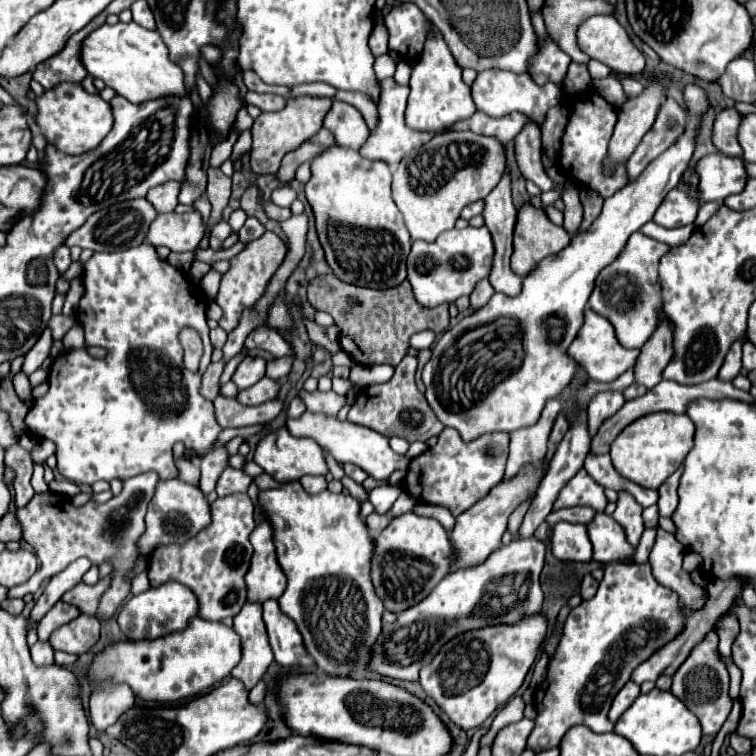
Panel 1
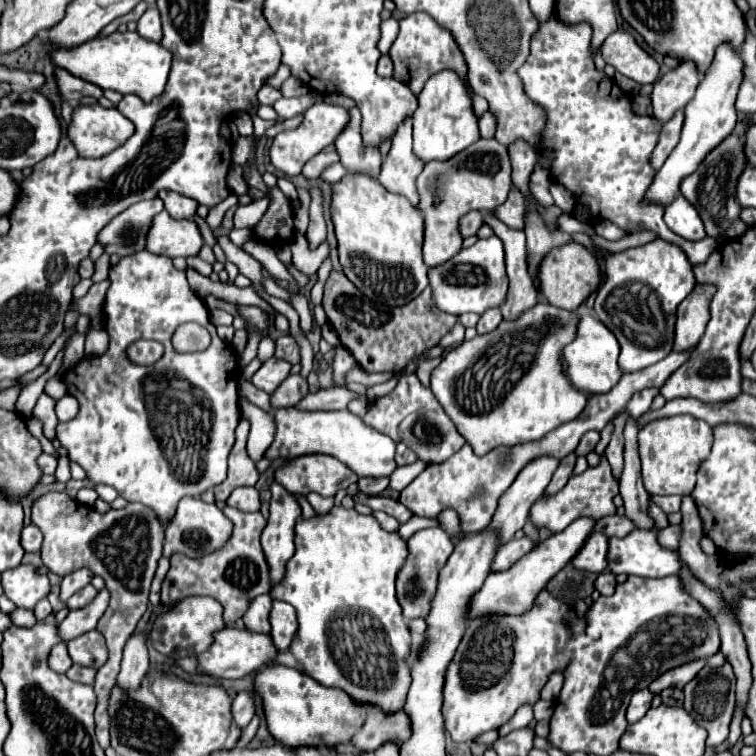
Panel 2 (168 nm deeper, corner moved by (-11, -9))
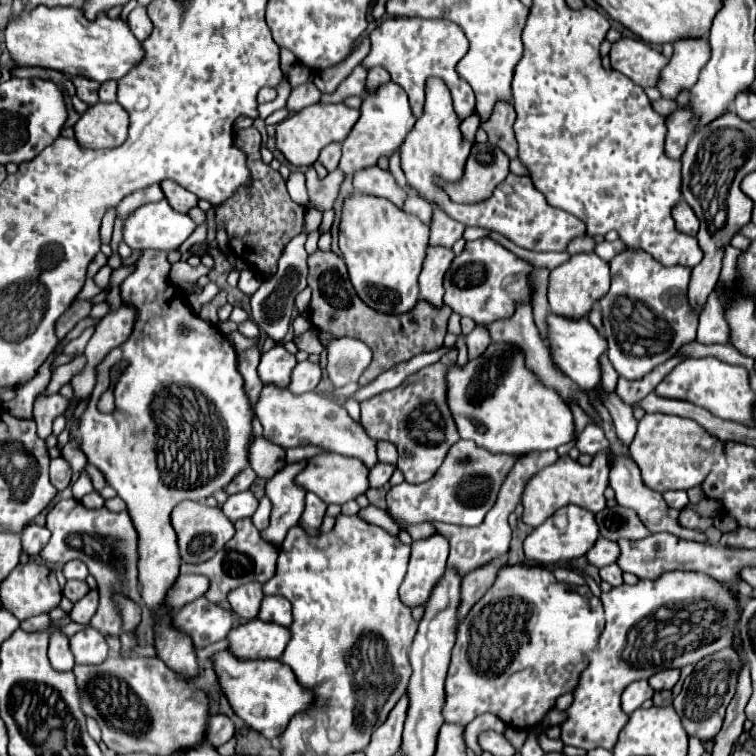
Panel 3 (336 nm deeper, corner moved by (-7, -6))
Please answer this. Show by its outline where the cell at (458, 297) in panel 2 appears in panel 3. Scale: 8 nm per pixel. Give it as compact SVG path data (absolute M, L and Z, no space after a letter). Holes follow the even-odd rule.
M479 238L467 242L461 256L451 262L451 268L445 276L445 304L461 314L469 316L477 324L491 324L515 314L515 308L521 304L531 304L533 286L531 286L533 266L527 260L521 260L499 242L491 238Z

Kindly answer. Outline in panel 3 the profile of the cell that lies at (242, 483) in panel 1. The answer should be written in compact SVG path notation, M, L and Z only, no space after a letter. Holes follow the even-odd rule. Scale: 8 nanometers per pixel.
M245 490L245 492L239 492L239 494L231 494L229 500L221 508L231 522L237 522L237 520L243 520L243 518L251 518L255 514L257 506L259 506L257 498L249 490Z

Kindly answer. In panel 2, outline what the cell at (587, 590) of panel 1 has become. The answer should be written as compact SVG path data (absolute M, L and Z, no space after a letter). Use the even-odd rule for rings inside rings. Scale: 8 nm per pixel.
M601 573L595 579L595 589L601 595L613 595L613 591L615 591L615 575L613 573Z

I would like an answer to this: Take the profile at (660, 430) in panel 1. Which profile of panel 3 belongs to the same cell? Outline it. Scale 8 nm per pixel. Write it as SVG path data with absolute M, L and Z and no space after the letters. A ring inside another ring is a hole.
M645 414L637 424L637 434L629 446L629 456L641 470L643 482L657 490L689 490L701 486L713 464L724 458L724 443L715 440L693 420L669 414Z

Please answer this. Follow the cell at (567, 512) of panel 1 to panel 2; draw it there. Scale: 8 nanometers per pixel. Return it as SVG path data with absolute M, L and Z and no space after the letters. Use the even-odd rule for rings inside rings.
M611 515L595 521L595 531L603 531L607 537L625 537L629 531L635 529L635 525L621 515Z

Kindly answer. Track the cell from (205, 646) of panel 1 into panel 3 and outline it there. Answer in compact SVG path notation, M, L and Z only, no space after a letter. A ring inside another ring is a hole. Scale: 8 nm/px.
M259 618L241 624L229 632L231 652L243 660L257 658L281 658L285 646L291 640L291 630L275 622L263 622Z

